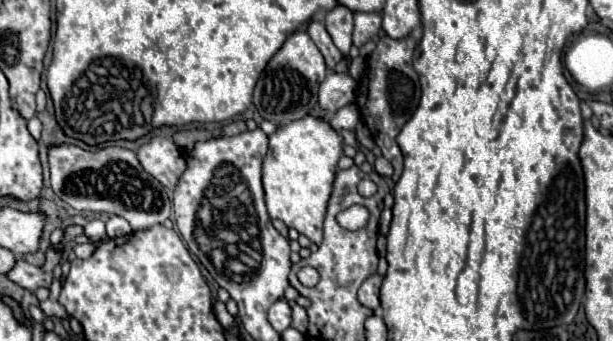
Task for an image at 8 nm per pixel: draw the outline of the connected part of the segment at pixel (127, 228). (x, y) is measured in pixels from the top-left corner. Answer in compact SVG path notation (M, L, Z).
M111 216L111 218L107 220L105 226L107 236L109 236L110 239L125 236L132 232L130 224L125 218L121 218L121 216Z

